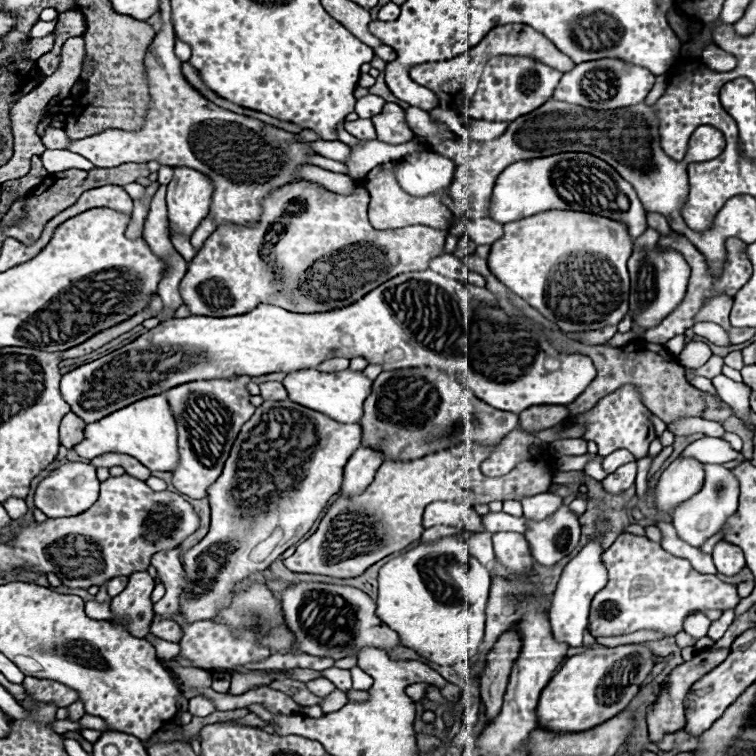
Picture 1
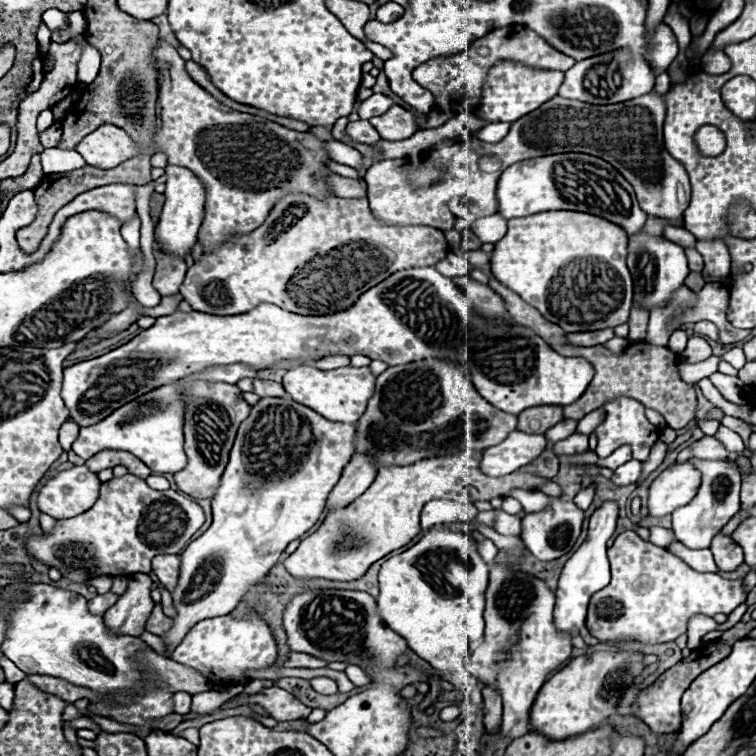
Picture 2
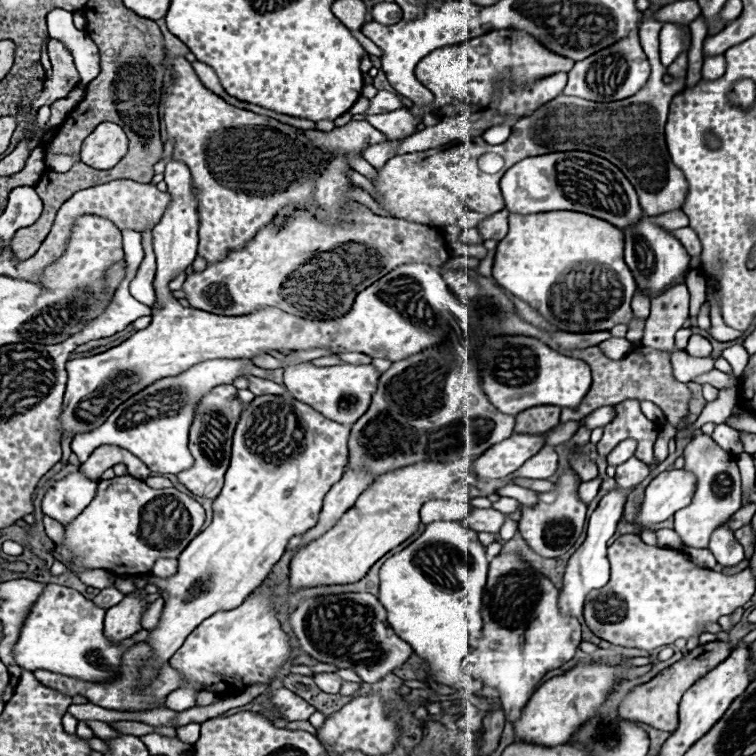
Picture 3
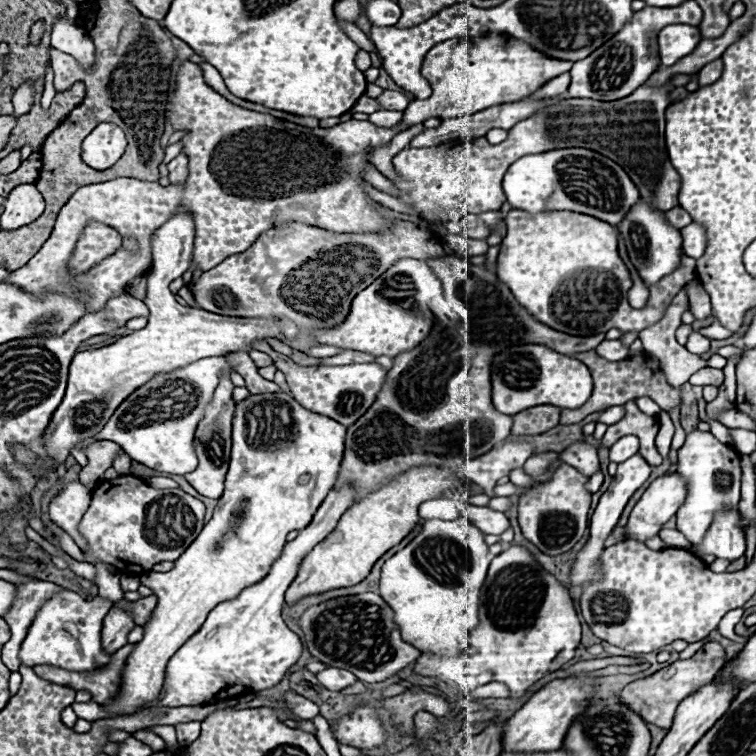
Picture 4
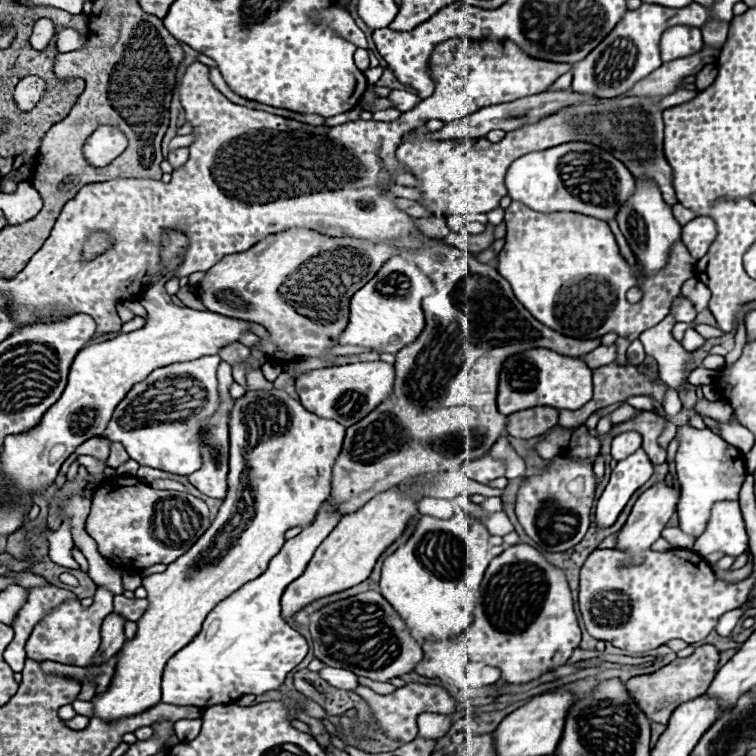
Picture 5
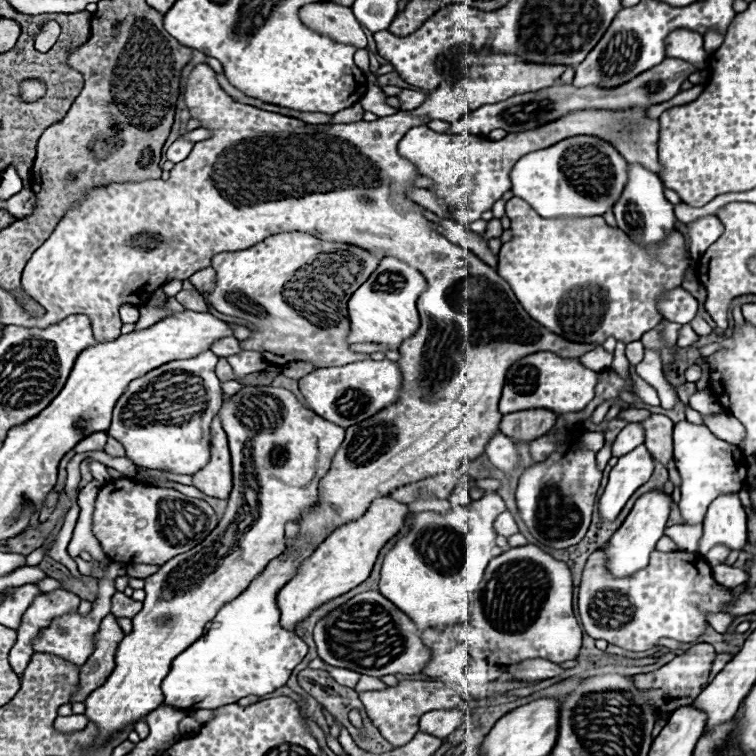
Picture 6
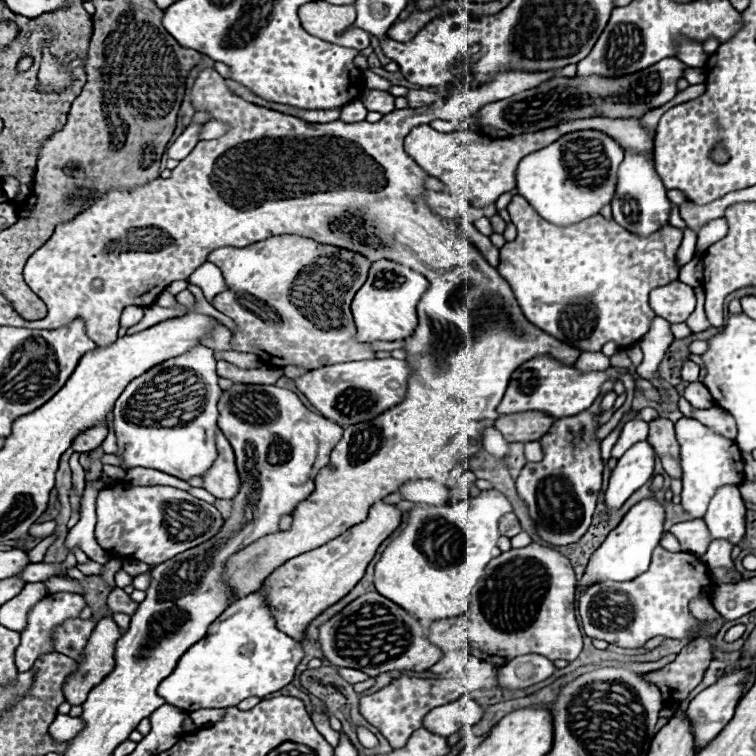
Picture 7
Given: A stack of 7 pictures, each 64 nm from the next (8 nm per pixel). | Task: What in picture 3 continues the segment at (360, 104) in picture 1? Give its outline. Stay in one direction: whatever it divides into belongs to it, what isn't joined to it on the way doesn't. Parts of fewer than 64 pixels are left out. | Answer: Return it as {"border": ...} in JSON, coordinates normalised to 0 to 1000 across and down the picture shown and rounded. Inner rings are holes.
{"border":[[[503,119],[492,132],[489,132],[489,146],[484,148],[487,151],[500,151],[500,148],[519,148],[521,143],[534,143],[529,127],[524,122],[511,122],[511,119]]]}

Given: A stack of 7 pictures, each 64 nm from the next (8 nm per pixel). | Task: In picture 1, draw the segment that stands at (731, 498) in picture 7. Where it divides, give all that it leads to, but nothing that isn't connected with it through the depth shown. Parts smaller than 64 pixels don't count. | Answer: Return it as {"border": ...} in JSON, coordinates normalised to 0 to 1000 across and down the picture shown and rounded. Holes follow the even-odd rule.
{"border":[[[960,714],[947,717],[947,722],[942,728],[942,735],[944,735],[944,746],[947,746],[950,757],[960,759],[960,762],[971,762],[987,749],[981,728],[976,722],[960,717]]]}

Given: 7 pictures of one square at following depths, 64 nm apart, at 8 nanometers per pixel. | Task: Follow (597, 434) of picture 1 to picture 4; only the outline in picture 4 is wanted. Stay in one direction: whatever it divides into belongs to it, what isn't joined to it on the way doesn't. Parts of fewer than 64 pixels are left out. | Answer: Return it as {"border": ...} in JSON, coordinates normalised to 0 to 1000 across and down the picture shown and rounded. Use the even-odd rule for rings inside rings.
{"border":[[[828,532],[828,550],[820,558],[815,558],[812,563],[804,563],[804,569],[796,579],[796,590],[807,593],[817,579],[823,579],[828,574],[839,574],[839,577],[847,579],[847,601],[854,606],[854,611],[860,616],[870,616],[878,608],[870,601],[868,587],[865,587],[870,566],[873,566],[870,553],[854,550],[852,545],[847,545],[841,540],[839,532]]]}

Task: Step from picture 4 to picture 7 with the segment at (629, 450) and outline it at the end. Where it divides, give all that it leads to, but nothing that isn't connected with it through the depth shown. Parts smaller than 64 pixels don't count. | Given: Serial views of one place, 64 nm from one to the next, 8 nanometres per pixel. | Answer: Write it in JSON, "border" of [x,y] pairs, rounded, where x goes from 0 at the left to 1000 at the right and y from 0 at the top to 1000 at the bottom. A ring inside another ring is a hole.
{"border":[[[836,553],[831,561],[825,561],[825,566],[823,566],[823,574],[820,574],[820,579],[817,579],[817,585],[812,587],[812,593],[810,593],[810,606],[820,606],[825,598],[828,598],[828,593],[833,593],[836,587],[841,587],[841,585],[849,585],[849,582],[854,582],[857,579],[857,558],[852,558],[852,556],[847,556],[847,553]]]}

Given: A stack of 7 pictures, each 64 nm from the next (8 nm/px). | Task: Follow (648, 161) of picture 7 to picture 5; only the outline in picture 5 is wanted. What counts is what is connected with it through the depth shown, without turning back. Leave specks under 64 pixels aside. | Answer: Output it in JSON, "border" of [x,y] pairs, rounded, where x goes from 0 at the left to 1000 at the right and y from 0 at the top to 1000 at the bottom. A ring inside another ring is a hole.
{"border":[[[841,235],[839,257],[823,270],[815,291],[820,296],[823,310],[828,312],[831,323],[833,323],[833,328],[839,331],[839,339],[849,347],[854,360],[873,357],[884,344],[886,325],[894,317],[899,317],[899,302],[902,299],[892,291],[889,275],[876,265],[870,243],[865,243],[865,238],[860,238],[860,235],[854,235],[854,238]]]}

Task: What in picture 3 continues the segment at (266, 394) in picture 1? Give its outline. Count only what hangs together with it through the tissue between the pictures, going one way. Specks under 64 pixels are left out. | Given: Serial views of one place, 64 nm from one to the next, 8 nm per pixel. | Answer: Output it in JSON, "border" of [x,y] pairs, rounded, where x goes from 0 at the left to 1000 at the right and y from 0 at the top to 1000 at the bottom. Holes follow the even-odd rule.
{"border":[[[325,497],[328,500],[328,516],[336,521],[336,524],[347,524],[347,521],[376,521],[378,516],[360,505],[360,503],[349,503],[349,500],[339,500],[339,497]]]}

